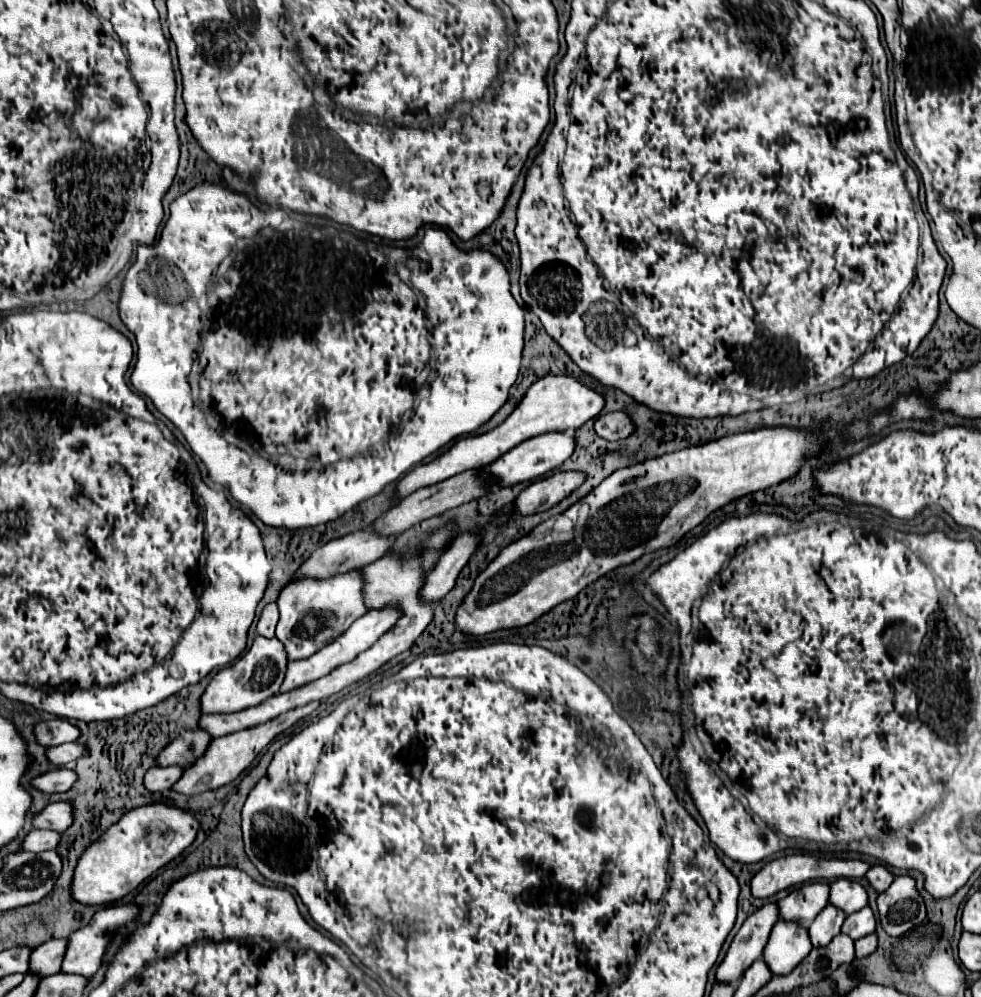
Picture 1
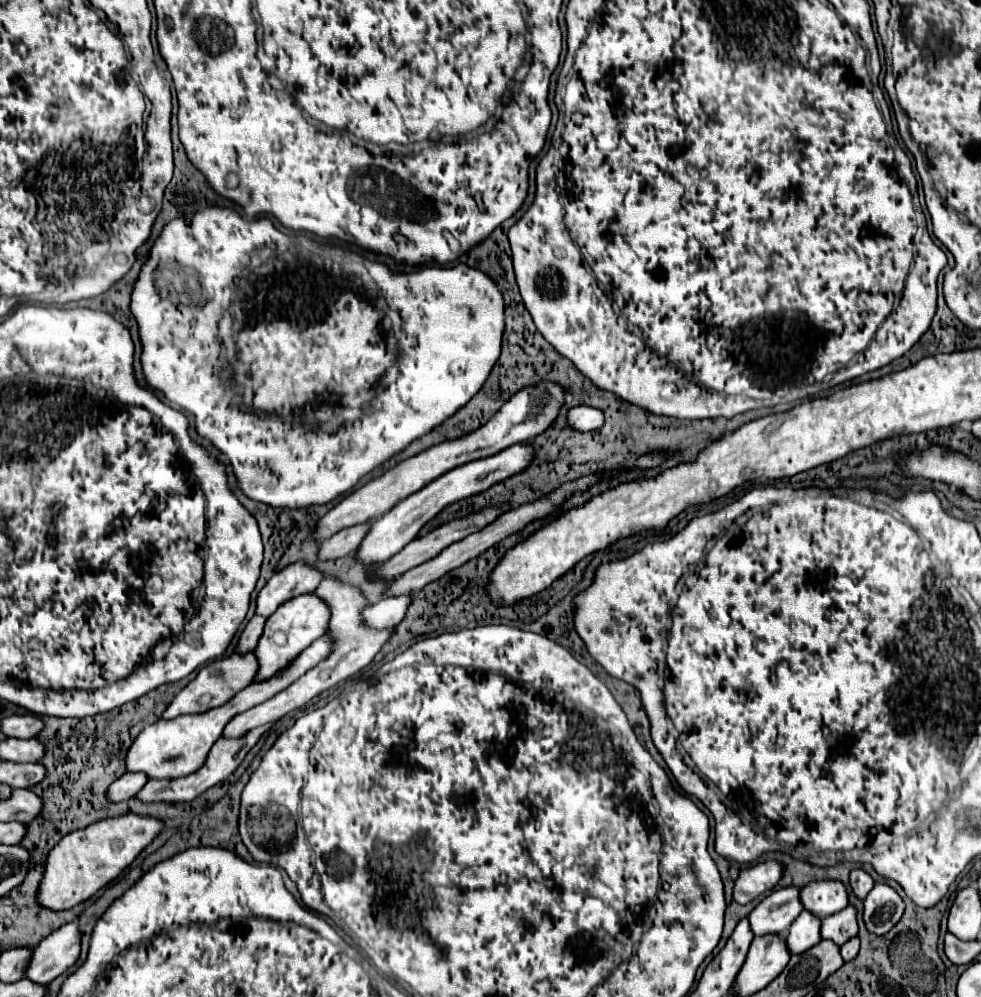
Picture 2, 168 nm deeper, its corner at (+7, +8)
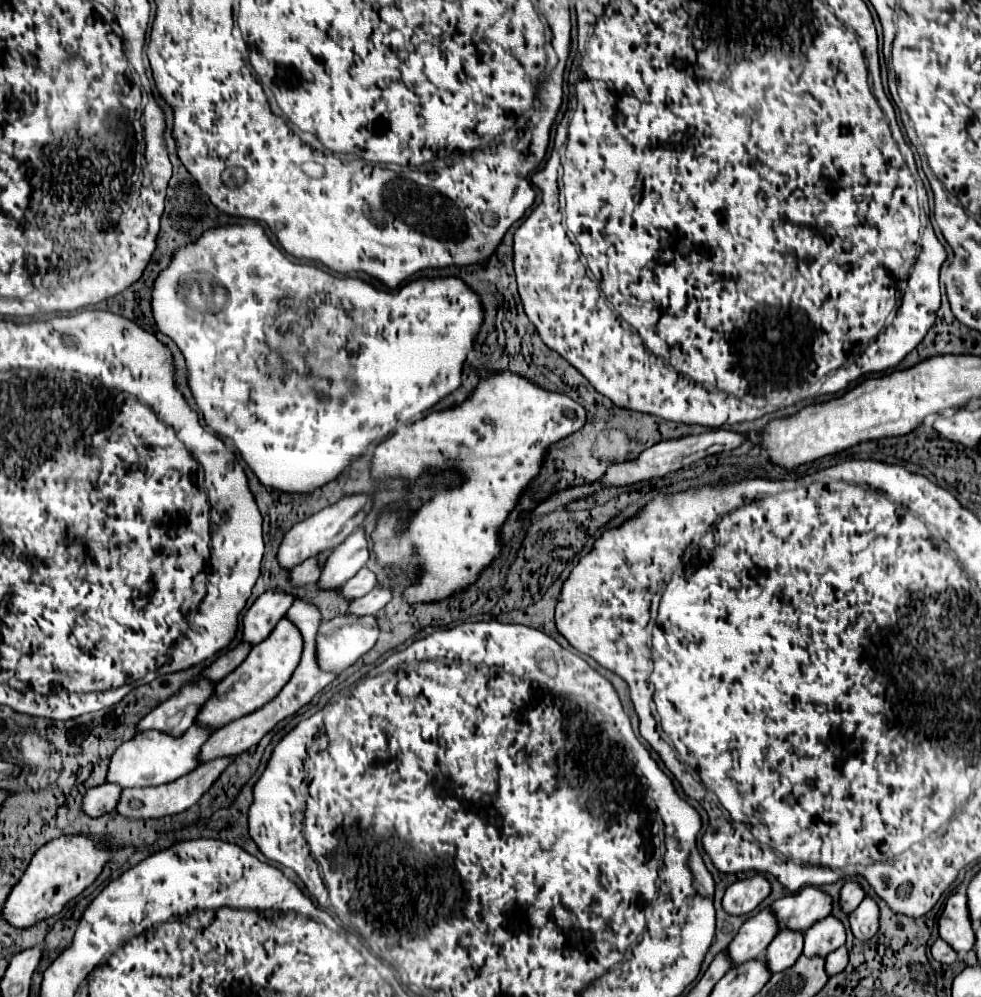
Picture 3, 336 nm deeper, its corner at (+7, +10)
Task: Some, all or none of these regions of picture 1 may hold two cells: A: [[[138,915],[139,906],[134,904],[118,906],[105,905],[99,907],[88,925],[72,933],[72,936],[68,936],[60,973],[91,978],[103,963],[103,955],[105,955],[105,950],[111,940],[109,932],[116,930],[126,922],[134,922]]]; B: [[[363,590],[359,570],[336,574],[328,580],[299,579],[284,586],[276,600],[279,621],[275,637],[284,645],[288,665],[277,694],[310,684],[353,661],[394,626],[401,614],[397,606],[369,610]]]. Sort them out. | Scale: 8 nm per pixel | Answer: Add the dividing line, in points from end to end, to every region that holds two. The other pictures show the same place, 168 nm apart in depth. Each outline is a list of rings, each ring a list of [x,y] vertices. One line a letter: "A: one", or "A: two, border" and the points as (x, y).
A: one
B: two, border (368, 609), (346, 630), (310, 656), (288, 662)

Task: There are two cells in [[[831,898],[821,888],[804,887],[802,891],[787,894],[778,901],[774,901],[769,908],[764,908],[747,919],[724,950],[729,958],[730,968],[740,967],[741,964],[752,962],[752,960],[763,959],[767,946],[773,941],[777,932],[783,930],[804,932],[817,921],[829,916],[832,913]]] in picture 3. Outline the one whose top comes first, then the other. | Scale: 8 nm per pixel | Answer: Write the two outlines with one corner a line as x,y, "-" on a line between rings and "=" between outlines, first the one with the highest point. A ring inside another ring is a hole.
804,887
802,891
787,894
774,901
769,908
777,919
778,932
791,930
804,932
817,921
832,913
832,900
821,888
=
764,908
747,919
724,950
729,958
730,968
763,959
767,946
773,941
777,932
777,919
774,919
771,908

